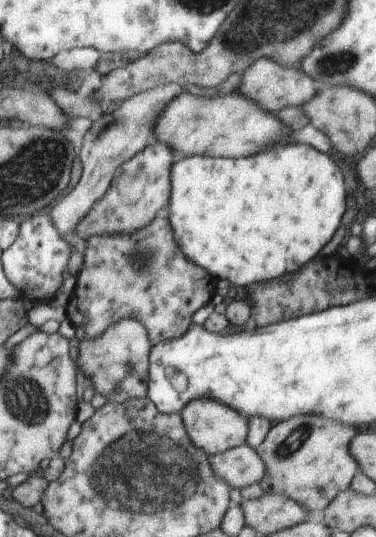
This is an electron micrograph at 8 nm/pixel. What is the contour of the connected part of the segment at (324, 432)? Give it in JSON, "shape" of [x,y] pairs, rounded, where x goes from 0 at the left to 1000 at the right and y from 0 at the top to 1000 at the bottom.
{"shape":[[[777,775],[755,786],[726,788],[702,823],[681,842],[707,875],[689,901],[705,920],[766,924],[822,953],[867,950],[888,926],[934,905],[955,877],[955,860],[931,845],[931,823],[952,795],[899,790],[856,775]]]}

